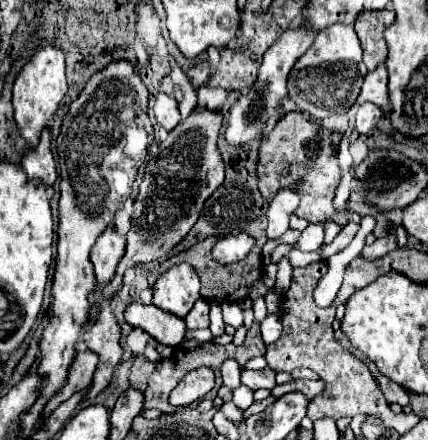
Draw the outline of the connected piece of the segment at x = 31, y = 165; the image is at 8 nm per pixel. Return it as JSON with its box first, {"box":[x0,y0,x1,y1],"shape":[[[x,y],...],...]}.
{"box":[23,129,57,187],"shape":[[[49,129],[43,131],[39,145],[25,155],[23,169],[27,173],[27,179],[39,179],[45,187],[51,187],[55,183],[57,173],[55,173],[55,159],[51,153]]]}

